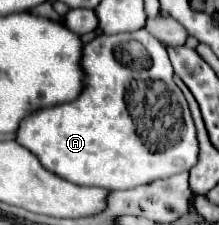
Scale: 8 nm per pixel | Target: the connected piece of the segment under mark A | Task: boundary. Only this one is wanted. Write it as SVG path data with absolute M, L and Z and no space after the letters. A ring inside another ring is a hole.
M140 28L136 32L130 34L122 34L122 36L106 36L100 34L96 36L92 42L88 42L82 48L82 60L80 60L82 72L84 72L84 88L80 92L80 96L72 102L64 102L52 108L38 108L36 112L30 112L28 116L22 118L18 130L16 130L16 142L20 146L24 146L26 150L30 150L40 164L44 164L44 168L48 172L54 172L56 176L62 176L64 180L78 184L78 186L86 186L86 188L106 188L106 190L128 190L140 184L148 184L152 180L164 178L164 176L172 176L176 172L184 172L188 168L192 168L198 160L198 140L196 140L196 128L186 104L186 98L182 92L176 92L176 84L174 84L174 72L172 72L172 64L168 60L168 52L166 46L154 38L146 28ZM132 80L160 80L168 86L170 94L172 94L172 104L170 106L170 132L174 132L176 126L180 126L180 130L176 132L176 144L168 146L168 150L164 152L150 152L140 136L136 134L132 116L128 112L128 104L124 100L126 88Z

